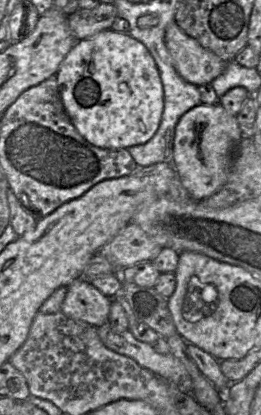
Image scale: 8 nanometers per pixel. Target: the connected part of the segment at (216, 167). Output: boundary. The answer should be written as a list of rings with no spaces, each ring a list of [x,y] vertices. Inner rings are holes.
[[[219,103],[199,104],[187,111],[178,121],[174,138],[173,166],[191,199],[202,201],[218,192],[227,182],[236,144],[243,137],[237,117],[229,114]]]

